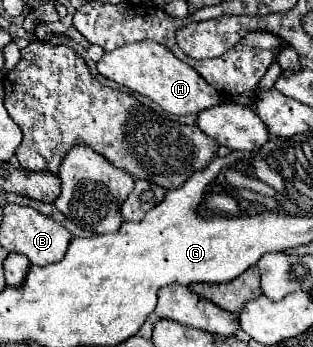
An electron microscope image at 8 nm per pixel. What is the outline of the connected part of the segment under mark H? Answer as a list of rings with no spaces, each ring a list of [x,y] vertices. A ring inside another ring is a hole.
[[[135,42],[113,52],[105,52],[103,58],[97,62],[97,68],[105,78],[111,78],[121,86],[127,86],[151,98],[165,112],[175,116],[199,114],[201,110],[223,102],[221,94],[211,84],[207,84],[195,68],[181,64],[181,60],[177,60],[163,44],[157,42]]]

